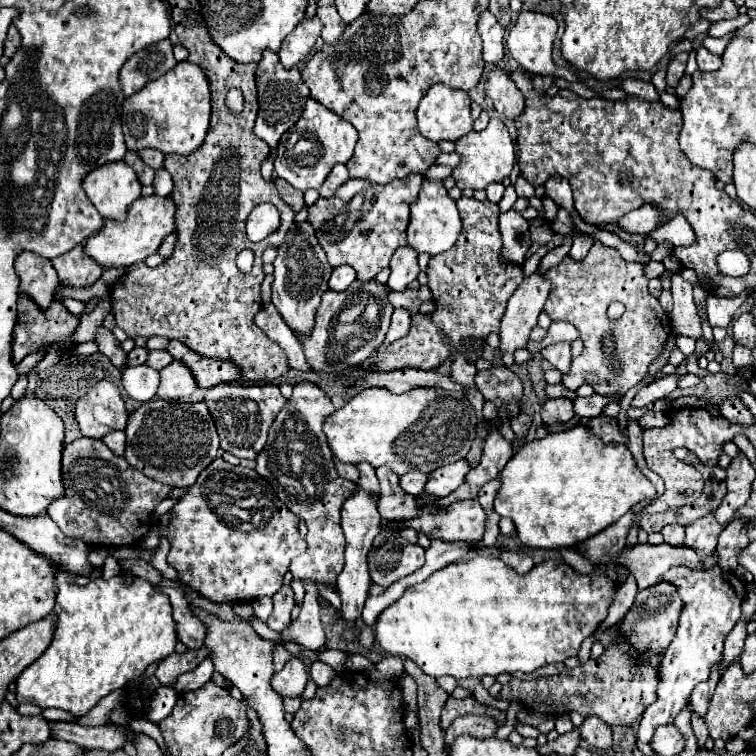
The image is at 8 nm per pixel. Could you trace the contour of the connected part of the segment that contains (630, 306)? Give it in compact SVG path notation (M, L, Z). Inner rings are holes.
M596 241L584 261L564 257L558 267L546 271L546 277L552 281L552 289L544 311L552 321L562 319L572 323L584 341L584 353L572 358L569 372L562 376L562 385L572 391L588 383L602 397L624 395L630 387L638 385L648 375L650 363L662 355L662 349L672 331L668 313L660 307L658 299L648 293L644 265L624 261L616 249L604 247ZM612 301L622 301L626 307L618 319L610 319L606 313ZM606 333L614 335L616 355L622 361L620 373L610 371L608 359L602 353L602 339Z

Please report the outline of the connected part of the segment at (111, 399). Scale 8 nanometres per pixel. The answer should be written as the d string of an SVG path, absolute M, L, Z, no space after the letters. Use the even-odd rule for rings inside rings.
M98 381L86 395L82 395L76 401L76 405L74 405L74 417L76 417L80 433L84 437L96 437L96 439L100 439L100 437L108 435L110 431L124 429L128 413L126 413L120 389L114 383L110 383L110 381Z

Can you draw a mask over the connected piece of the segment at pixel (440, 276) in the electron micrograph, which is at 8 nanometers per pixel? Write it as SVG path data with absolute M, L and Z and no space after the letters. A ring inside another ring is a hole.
M460 197L458 211L462 217L462 233L454 247L446 253L432 256L426 268L428 287L434 297L436 309L428 315L416 313L412 317L410 333L390 345L380 345L374 355L370 355L358 371L366 369L384 369L392 371L396 367L420 367L420 369L436 369L440 367L452 351L470 353L478 349L478 343L486 343L490 333L500 333L500 319L504 317L504 307L512 297L512 291L522 283L522 269L504 267L500 261L500 229L498 229L498 205L490 201L476 201L468 197Z

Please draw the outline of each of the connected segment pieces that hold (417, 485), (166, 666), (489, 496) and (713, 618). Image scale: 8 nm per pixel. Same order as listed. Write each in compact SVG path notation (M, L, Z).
M408 471L400 477L400 485L410 495L420 495L424 491L424 483L428 481L428 475L422 471Z
M202 645L200 649L188 649L186 653L172 653L166 659L160 661L158 669L156 669L156 679L164 685L164 687L174 687L176 679L182 673L188 673L192 669L198 667L198 663L202 663L204 659L208 659L208 649Z
M500 477L488 481L484 487L480 487L478 493L478 503L482 505L482 509L490 511L492 509L492 503L494 503L494 497L498 493L498 485L500 485Z
M676 565L662 575L662 581L668 581L676 587L684 607L680 611L676 637L668 645L658 665L660 687L656 689L656 701L644 711L640 721L638 741L644 743L650 743L656 727L674 721L680 709L688 703L692 689L698 683L708 681L710 669L718 661L722 661L724 639L740 619L740 605L746 597L746 589L740 587L743 581L733 571L720 569L720 565L714 565L710 569L690 569L684 565Z

